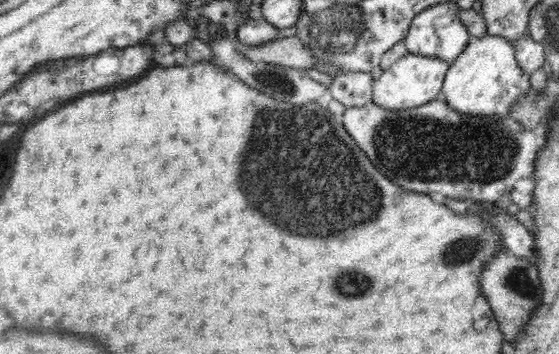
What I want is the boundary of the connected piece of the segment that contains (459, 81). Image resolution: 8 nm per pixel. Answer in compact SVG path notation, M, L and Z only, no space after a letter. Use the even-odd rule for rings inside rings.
M487 34L469 41L459 57L450 63L439 98L457 113L502 120L530 89L530 77L519 68L513 44L501 36Z

